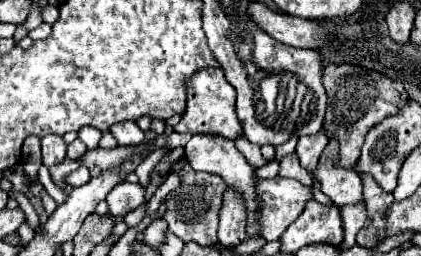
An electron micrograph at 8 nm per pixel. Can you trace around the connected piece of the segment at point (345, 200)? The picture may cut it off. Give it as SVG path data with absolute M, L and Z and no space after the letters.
M330 141L320 157L318 167L316 167L316 179L322 185L322 193L328 195L336 207L356 205L364 199L362 179L352 169L334 167L336 157L338 157L336 143Z

